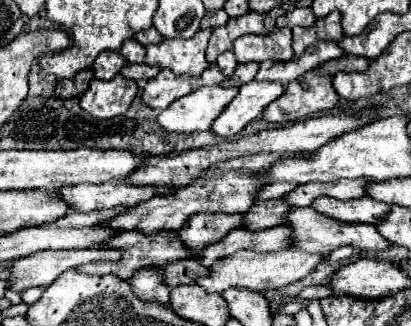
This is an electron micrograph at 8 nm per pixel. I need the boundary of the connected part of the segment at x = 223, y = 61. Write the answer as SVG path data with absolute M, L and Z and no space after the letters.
M224 51L224 53L216 59L216 63L218 63L220 71L222 71L226 77L230 77L230 75L236 71L236 65L238 65L238 61L236 61L236 57L234 57L232 51Z

